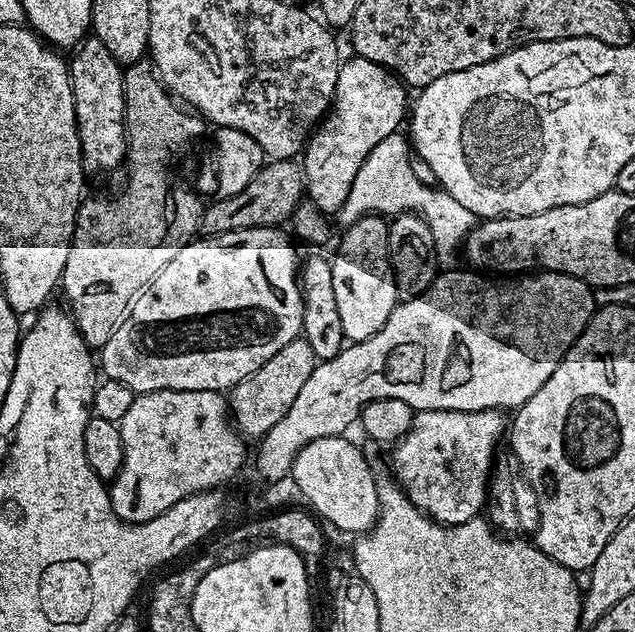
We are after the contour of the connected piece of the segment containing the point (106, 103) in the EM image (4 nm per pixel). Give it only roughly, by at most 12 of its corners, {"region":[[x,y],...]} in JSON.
{"region":[[92,34],[68,61],[81,163],[125,163],[124,69]]}

